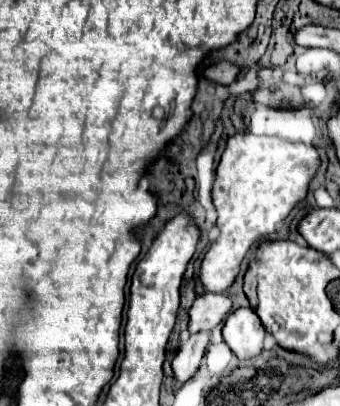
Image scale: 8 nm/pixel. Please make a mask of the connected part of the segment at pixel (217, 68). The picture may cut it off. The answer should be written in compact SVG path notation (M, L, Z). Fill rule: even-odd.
M220 61L220 63L212 65L212 67L208 67L208 69L204 71L204 75L206 75L208 79L216 81L216 83L222 83L222 85L232 85L232 83L236 81L238 71L240 71L238 67L230 65L230 63L226 63L226 61Z

